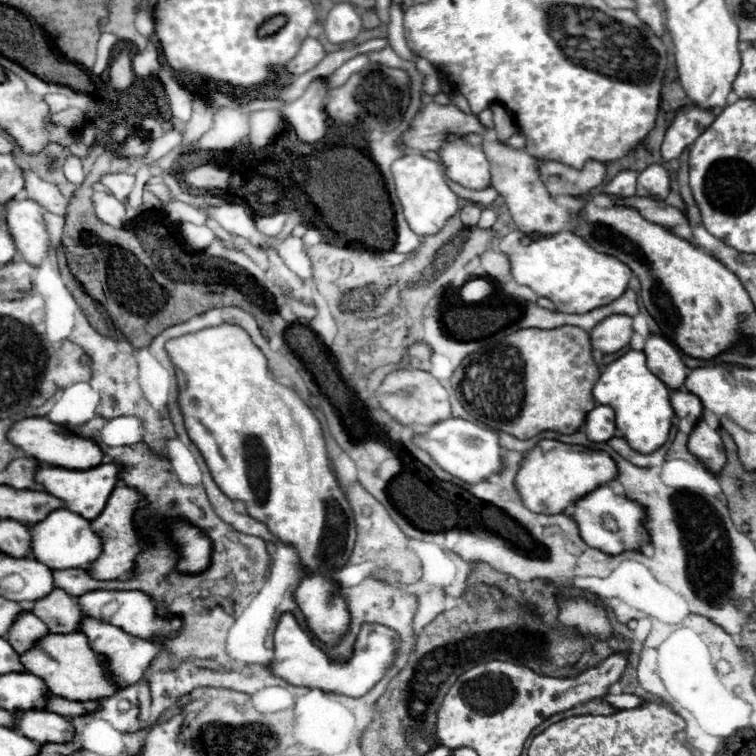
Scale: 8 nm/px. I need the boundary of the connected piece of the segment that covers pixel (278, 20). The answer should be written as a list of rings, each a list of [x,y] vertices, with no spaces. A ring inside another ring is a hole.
[[[276,16],[263,24],[258,31],[258,34],[261,37],[272,35],[280,28],[282,28],[285,23],[286,19],[284,18],[284,16]]]

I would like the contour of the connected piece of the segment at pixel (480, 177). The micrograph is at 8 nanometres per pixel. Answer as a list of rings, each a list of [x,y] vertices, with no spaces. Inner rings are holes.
[[[448,136],[448,142],[440,148],[442,164],[446,176],[468,188],[468,190],[484,190],[490,186],[490,164],[482,150],[476,146],[468,146],[460,136]]]

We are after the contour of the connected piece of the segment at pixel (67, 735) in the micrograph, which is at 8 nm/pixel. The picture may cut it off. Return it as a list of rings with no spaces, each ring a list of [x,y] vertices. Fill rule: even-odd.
[[[44,708],[14,712],[14,716],[16,716],[16,730],[36,744],[70,742],[74,736],[74,726],[70,724],[68,718],[48,712]],[[68,724],[70,724],[70,730],[68,730]]]

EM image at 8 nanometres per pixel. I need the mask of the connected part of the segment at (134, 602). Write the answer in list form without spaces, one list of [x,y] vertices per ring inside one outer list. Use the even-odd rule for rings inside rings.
[[[96,590],[96,592],[86,592],[84,596],[78,596],[76,600],[80,600],[80,608],[84,608],[84,616],[96,618],[96,620],[108,620],[108,624],[116,624],[118,628],[124,628],[124,632],[128,632],[130,636],[136,638],[154,638],[154,636],[174,636],[180,626],[182,620],[178,616],[172,616],[168,620],[156,616],[156,606],[154,600],[150,596],[146,596],[144,592],[120,592],[120,590]]]

